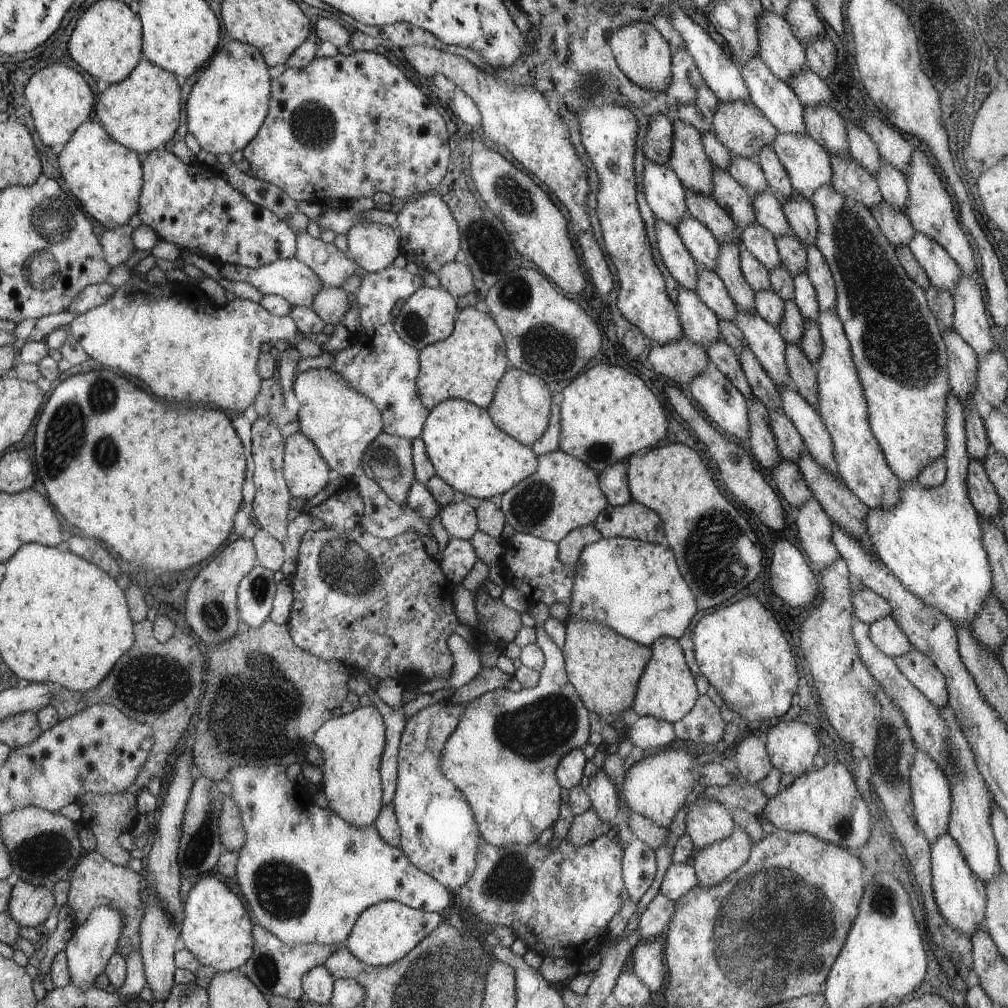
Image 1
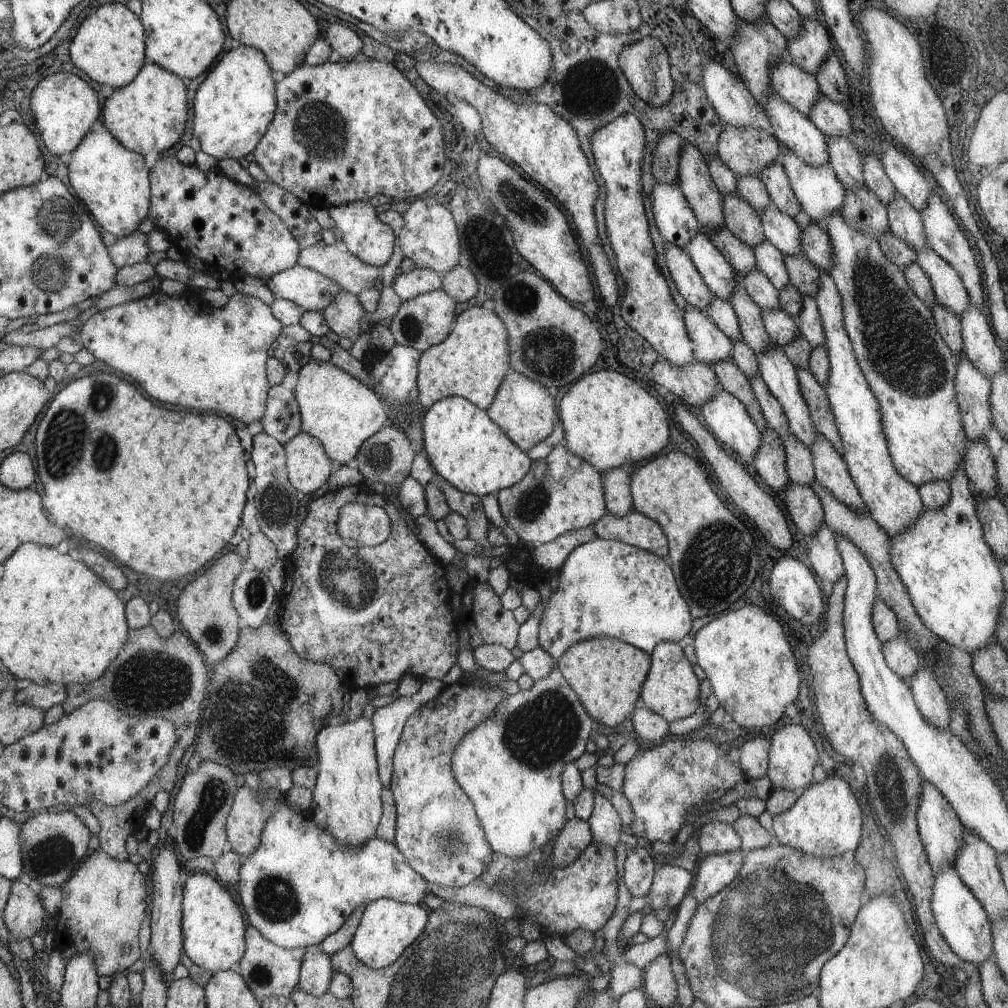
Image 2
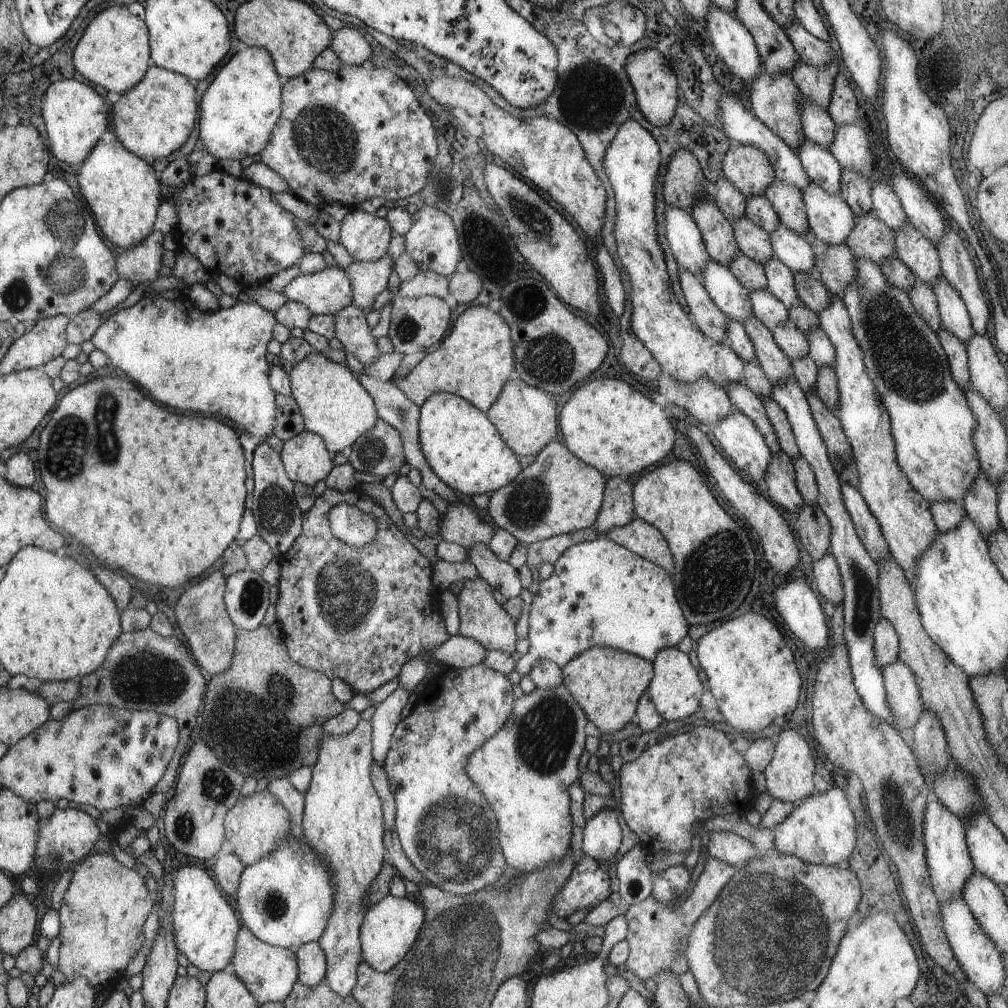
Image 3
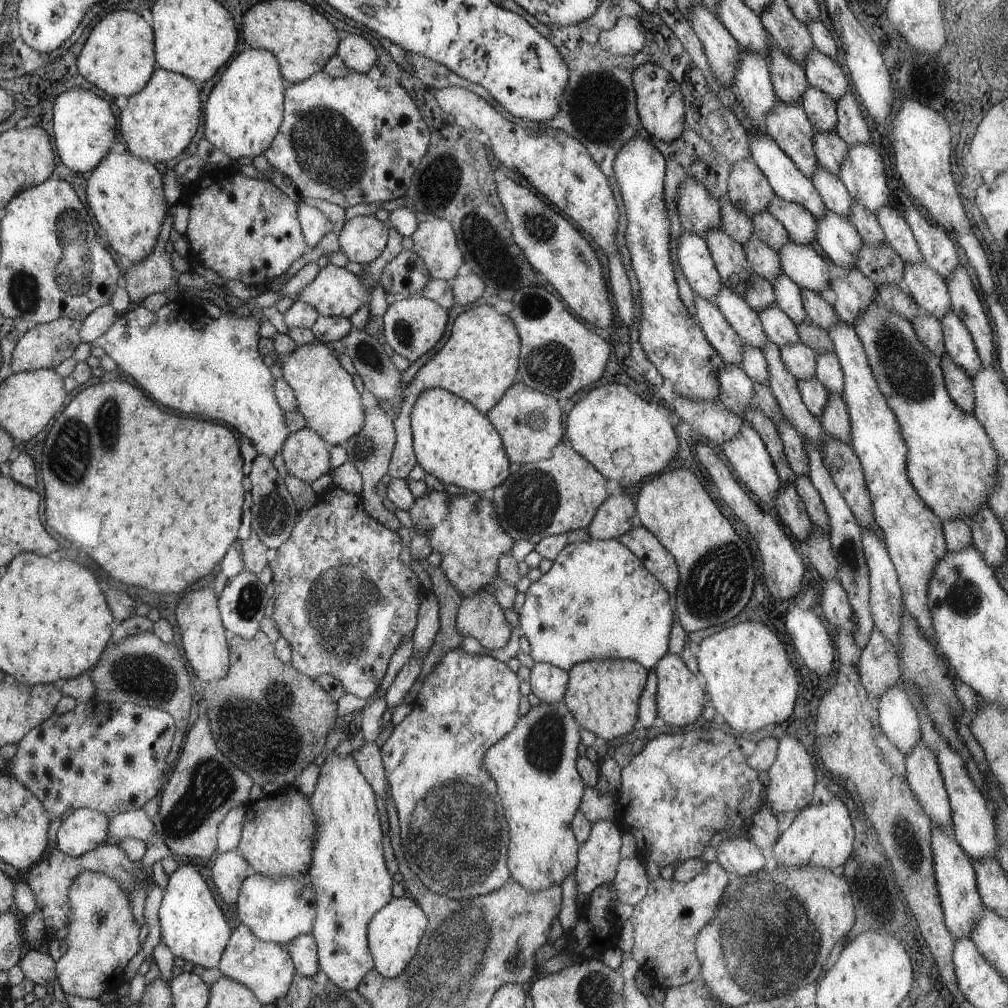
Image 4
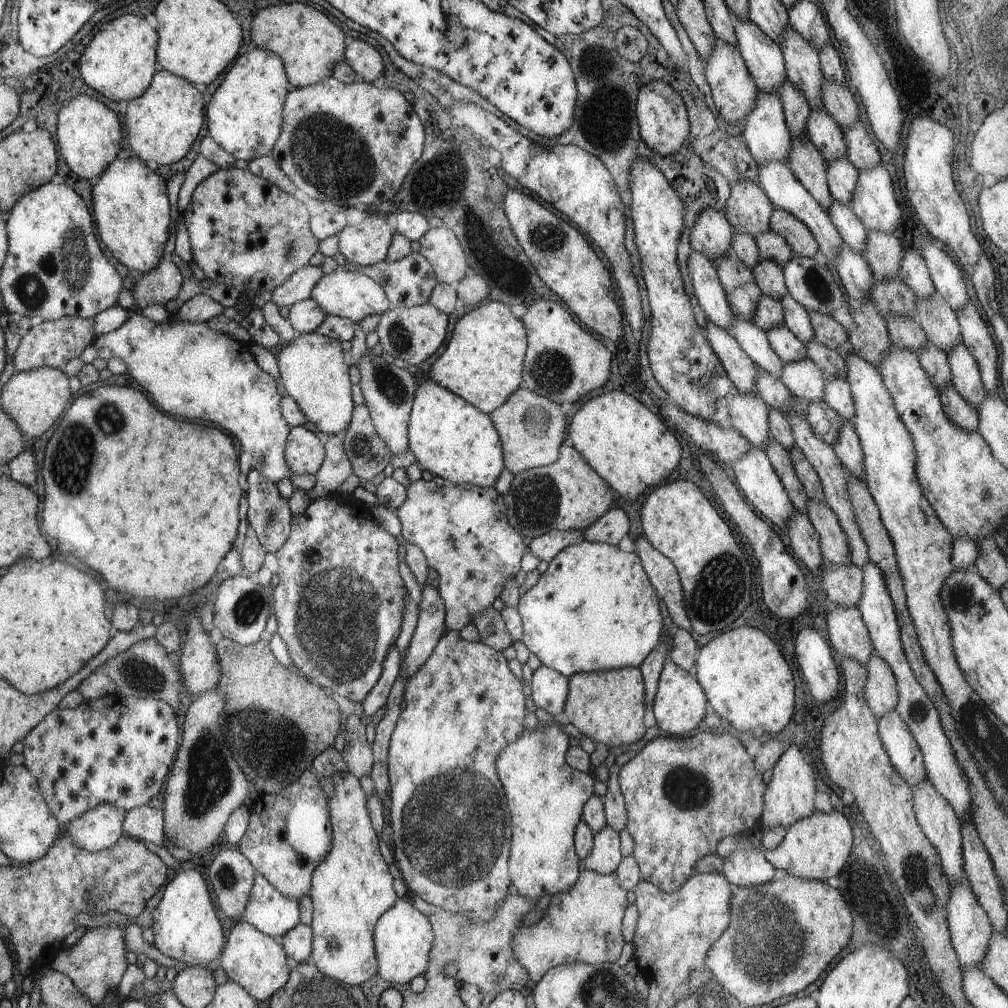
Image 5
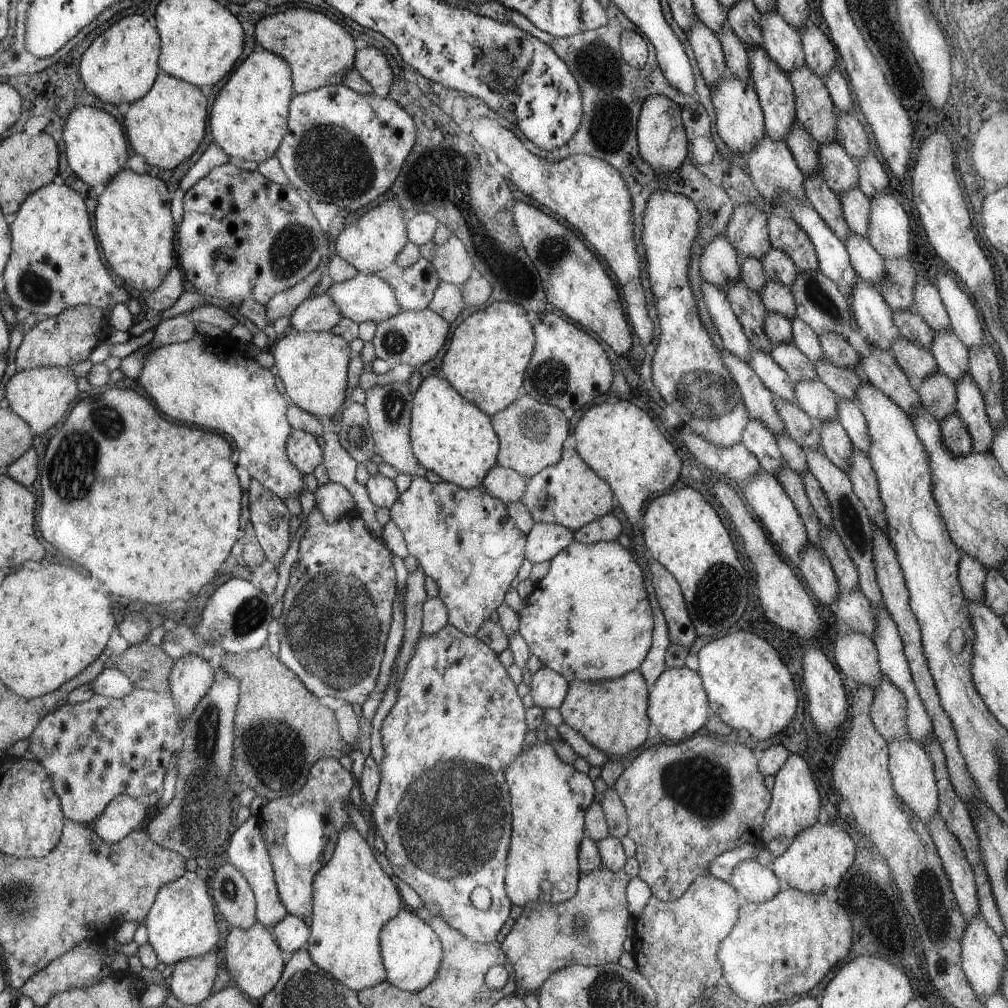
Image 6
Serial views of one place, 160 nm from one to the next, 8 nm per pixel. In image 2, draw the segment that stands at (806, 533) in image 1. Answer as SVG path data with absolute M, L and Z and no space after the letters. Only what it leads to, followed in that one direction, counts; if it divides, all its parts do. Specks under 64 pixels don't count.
M822 522L818 532L812 534L807 550L812 573L818 580L828 580L833 585L836 580L842 578L842 574L845 574L836 538L837 535Z

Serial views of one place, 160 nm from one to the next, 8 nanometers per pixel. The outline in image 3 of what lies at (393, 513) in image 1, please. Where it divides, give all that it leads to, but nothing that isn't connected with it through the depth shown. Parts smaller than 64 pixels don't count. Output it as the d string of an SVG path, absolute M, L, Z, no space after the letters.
M340 503L330 512L332 532L349 545L363 547L375 539L377 524L358 507Z

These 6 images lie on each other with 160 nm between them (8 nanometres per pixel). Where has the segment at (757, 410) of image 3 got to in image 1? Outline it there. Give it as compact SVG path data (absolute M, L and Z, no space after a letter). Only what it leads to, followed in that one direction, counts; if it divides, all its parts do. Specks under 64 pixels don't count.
M720 340L712 343L706 351L710 362L714 363L716 368L727 376L747 401L755 398L738 359L739 355L731 346Z

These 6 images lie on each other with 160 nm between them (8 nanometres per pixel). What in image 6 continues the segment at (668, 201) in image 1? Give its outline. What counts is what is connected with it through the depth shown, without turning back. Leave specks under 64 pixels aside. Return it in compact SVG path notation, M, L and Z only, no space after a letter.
M702 280L700 288L708 314L722 338L724 347L734 356L740 356L740 360L748 362L751 344L732 311L725 290L716 288L714 284L708 284L706 280Z

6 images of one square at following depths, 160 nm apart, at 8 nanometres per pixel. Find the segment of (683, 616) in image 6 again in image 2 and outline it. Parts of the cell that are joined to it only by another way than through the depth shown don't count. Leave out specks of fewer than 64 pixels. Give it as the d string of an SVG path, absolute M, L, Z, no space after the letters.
M635 509L622 517L606 513L592 528L599 538L624 542L667 558L669 547L666 534L654 520Z

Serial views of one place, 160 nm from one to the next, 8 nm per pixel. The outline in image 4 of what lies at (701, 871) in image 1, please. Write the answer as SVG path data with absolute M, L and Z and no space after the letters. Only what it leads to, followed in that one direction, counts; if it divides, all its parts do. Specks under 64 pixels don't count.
M717 861L707 863L703 871L688 882L678 882L656 877L656 882L648 885L644 898L633 906L632 915L629 918L634 925L634 944L631 948L634 959L641 970L650 980L651 987L668 990L676 988L698 978L701 974L701 964L695 951L695 942L701 928L704 928L715 916L720 906L726 886L728 886L730 874L728 874Z

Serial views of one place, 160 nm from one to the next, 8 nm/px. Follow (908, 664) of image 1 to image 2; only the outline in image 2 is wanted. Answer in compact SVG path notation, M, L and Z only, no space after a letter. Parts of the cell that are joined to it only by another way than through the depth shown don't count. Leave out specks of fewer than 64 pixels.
M918 668L914 676L907 679L920 714L936 728L948 728L950 725L951 705L934 674L928 668Z

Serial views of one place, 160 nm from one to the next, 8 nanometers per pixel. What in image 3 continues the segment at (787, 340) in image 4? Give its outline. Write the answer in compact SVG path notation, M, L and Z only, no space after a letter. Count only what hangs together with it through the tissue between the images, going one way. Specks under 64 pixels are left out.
M767 289L750 291L753 316L762 321L771 332L779 326L790 324L787 306Z

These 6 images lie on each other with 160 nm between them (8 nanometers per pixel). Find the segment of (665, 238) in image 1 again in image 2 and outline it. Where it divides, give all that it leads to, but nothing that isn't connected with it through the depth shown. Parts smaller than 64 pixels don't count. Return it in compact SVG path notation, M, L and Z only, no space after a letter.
M665 242L664 257L678 293L687 304L705 312L712 300L712 294L694 267L690 256L676 244Z

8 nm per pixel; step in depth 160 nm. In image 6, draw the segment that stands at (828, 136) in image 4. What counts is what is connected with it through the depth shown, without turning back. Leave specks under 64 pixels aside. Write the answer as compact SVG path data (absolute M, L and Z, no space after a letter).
M858 186L846 190L838 196L845 222L849 232L862 238L868 237L868 220L870 220L870 199Z

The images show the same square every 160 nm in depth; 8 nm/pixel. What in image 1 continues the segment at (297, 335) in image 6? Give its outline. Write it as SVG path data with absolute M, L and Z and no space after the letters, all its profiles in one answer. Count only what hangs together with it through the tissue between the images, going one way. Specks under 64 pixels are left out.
M308 369L296 375L293 390L300 402L299 432L312 439L327 463L340 477L353 478L360 471L367 448L383 431L380 408L358 392L346 377L332 369Z

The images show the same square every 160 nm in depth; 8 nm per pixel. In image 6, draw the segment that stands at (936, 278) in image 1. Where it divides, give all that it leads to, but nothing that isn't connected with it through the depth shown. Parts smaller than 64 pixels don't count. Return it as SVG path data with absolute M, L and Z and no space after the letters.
M968 372L958 380L956 390L956 413L966 424L972 436L973 452L989 452L994 430L986 415L984 398L976 382Z

